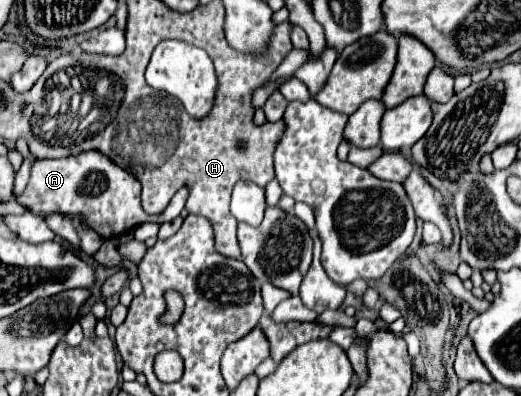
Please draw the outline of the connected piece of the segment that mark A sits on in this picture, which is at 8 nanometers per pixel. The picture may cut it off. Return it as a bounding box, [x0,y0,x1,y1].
[17,151,189,239]

